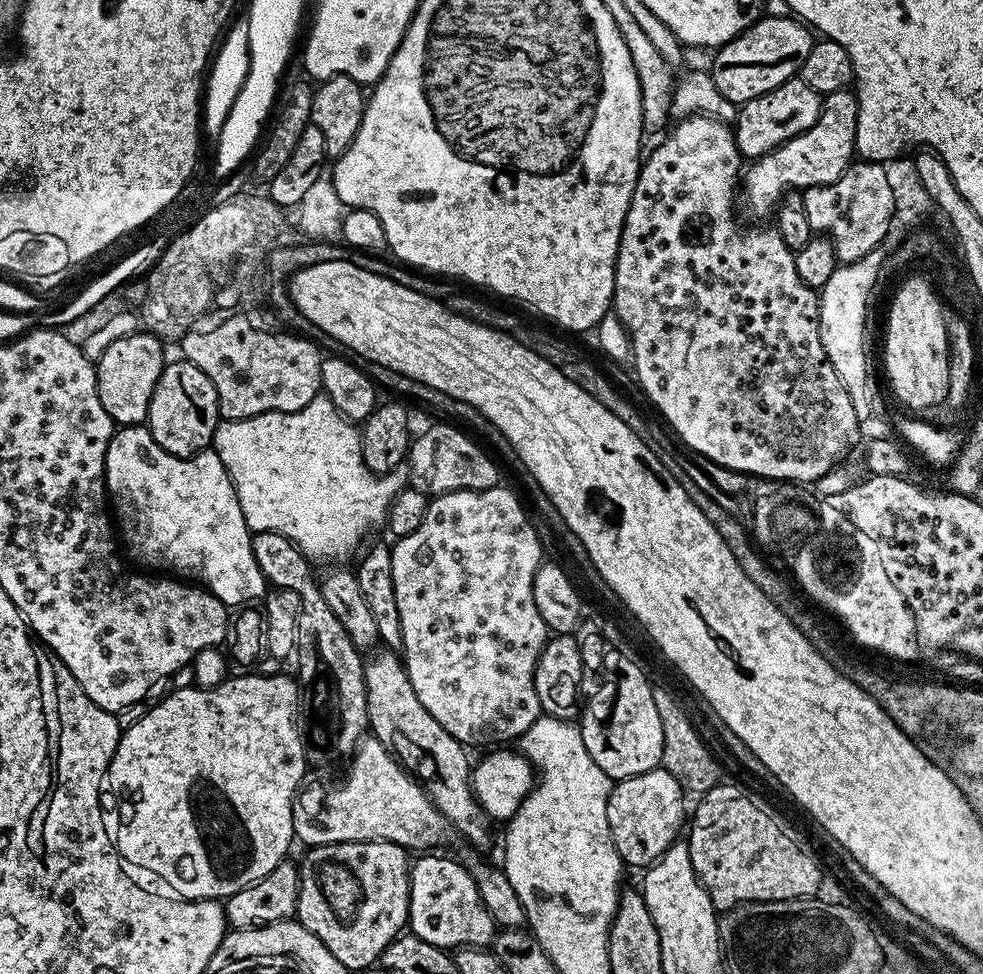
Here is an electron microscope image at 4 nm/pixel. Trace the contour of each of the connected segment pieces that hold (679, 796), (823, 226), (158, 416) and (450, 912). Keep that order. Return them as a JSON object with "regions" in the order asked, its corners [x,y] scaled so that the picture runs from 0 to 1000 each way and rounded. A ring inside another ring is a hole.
{"regions":[[[[674,786],[624,804],[623,814],[619,816],[616,840],[621,844],[625,869],[636,888],[643,890],[644,887],[650,893],[658,892],[686,866],[691,859],[688,857],[691,856],[692,849],[694,854],[698,846],[696,820],[696,810],[692,808],[686,795],[679,793]]],[[[868,166],[848,187],[833,189],[831,193],[819,193],[816,200],[820,211],[820,225],[824,227],[827,239],[841,241],[855,271],[873,269],[873,265],[881,265],[881,261],[892,258],[898,252],[906,221],[910,219],[909,196],[905,195],[899,168]]],[[[180,368],[176,374],[175,371],[168,373],[161,396],[157,396],[157,405],[153,409],[149,432],[157,454],[161,454],[161,458],[173,466],[194,470],[215,457],[220,436],[225,430],[218,392],[214,392],[214,388],[210,388],[201,376],[186,368]]],[[[431,877],[427,884],[418,888],[417,930],[415,931],[415,953],[418,960],[429,963],[453,975],[465,973],[496,973],[507,951],[498,943],[482,901],[467,882],[455,883],[452,879]]]]}

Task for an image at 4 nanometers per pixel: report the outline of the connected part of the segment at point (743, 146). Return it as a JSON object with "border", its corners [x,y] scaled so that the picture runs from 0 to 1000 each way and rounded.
{"border":[[[810,78],[796,84],[796,88],[791,88],[786,94],[780,94],[752,108],[747,124],[747,134],[754,161],[778,160],[788,152],[793,152],[804,142],[818,137],[834,119],[835,106],[835,98]]]}

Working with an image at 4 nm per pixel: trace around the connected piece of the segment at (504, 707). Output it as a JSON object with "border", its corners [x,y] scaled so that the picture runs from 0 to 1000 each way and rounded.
{"border":[[[506,499],[503,501],[495,501],[489,505],[455,505],[449,509],[436,512],[435,523],[433,524],[433,532],[429,532],[429,540],[425,540],[425,544],[416,550],[406,551],[398,560],[399,564],[399,584],[401,585],[401,614],[405,614],[405,634],[409,641],[409,659],[411,660],[411,668],[409,677],[411,686],[415,689],[417,696],[417,704],[421,704],[421,713],[425,713],[425,721],[429,721],[429,725],[433,725],[433,729],[437,729],[437,737],[443,737],[453,749],[455,749],[466,763],[479,766],[479,764],[498,764],[496,766],[513,766],[521,760],[521,762],[528,761],[535,749],[539,749],[539,745],[551,733],[549,730],[549,722],[547,721],[547,713],[543,708],[543,688],[545,681],[549,675],[549,668],[553,666],[553,660],[557,658],[560,652],[555,639],[551,639],[551,630],[547,630],[547,622],[543,622],[543,589],[549,584],[551,572],[549,572],[549,554],[545,551],[545,546],[541,543],[541,538],[537,535],[537,530],[533,527],[533,522],[529,518],[529,513],[514,499]]]}

